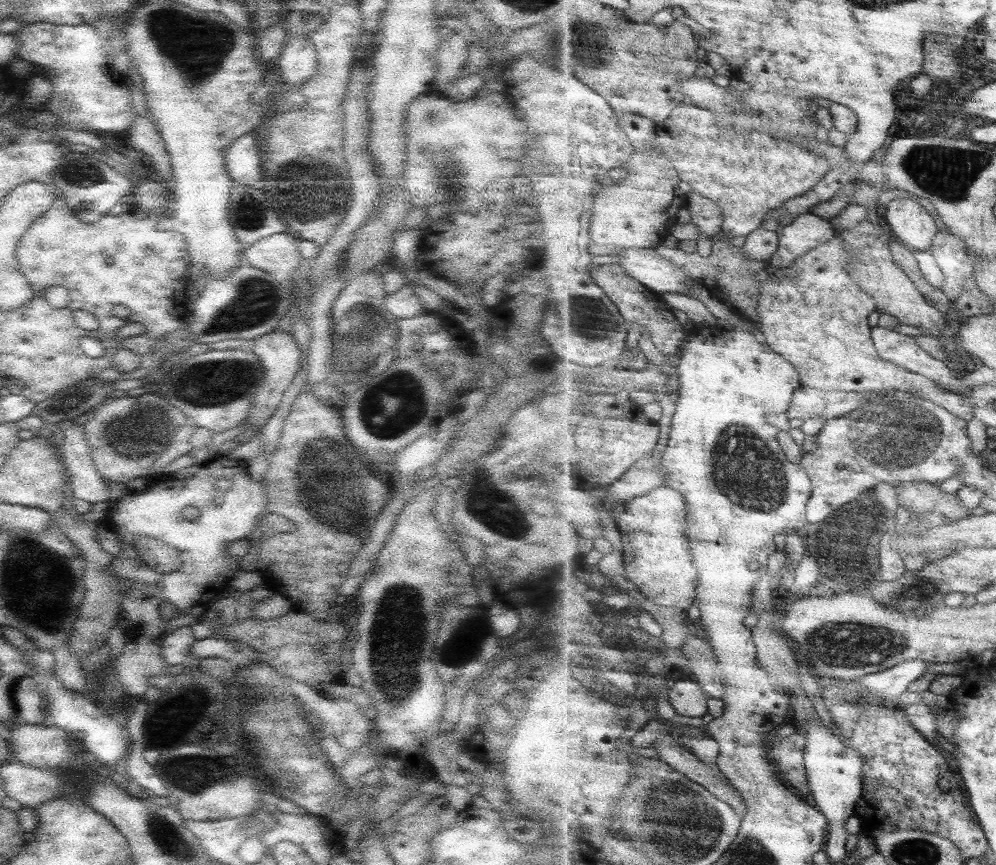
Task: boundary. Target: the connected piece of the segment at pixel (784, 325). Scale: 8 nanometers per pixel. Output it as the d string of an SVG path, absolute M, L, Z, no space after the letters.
M836 234L829 242L819 244L793 260L788 268L795 271L795 276L767 279L758 298L758 327L766 337L766 344L796 366L804 387L873 394L885 391L909 394L913 391L963 420L973 419L971 398L943 392L926 376L883 360L874 345L869 324L869 316L877 311L877 301L851 278L847 272L849 265L849 246Z

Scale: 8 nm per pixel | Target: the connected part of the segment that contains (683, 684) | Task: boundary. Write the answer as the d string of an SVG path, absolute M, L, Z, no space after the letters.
M691 680L672 682L668 692L669 702L681 716L705 716L707 694L699 683Z

